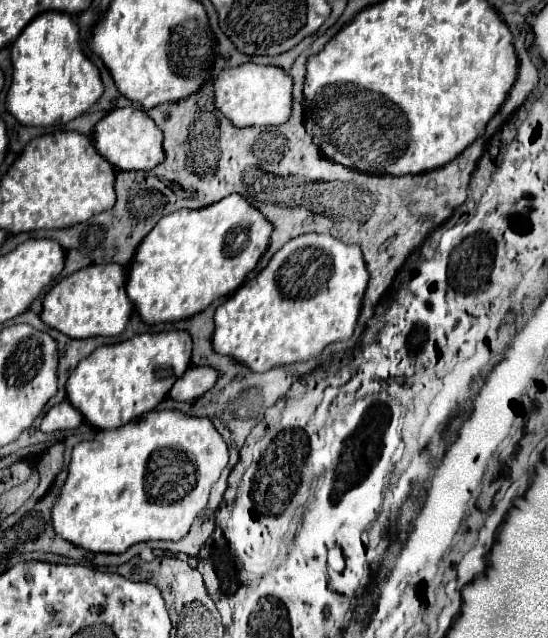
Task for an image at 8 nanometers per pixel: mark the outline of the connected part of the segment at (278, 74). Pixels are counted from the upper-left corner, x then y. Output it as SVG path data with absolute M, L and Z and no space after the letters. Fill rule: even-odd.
M243 63L239 67L229 67L223 69L215 81L215 103L235 127L281 125L291 117L293 77L277 65Z

